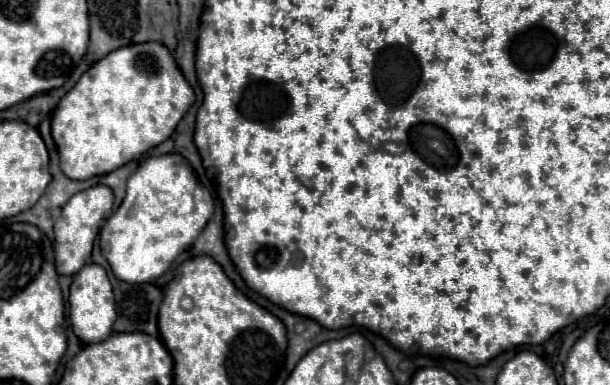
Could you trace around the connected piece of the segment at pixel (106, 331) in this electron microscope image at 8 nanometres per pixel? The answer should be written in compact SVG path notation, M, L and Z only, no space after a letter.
M87 264L81 268L81 272L77 272L73 276L69 304L71 304L69 320L71 320L73 332L79 340L83 340L85 344L93 344L93 342L101 342L111 336L111 328L113 328L117 314L115 314L115 298L113 298L111 282L109 282L103 266Z

